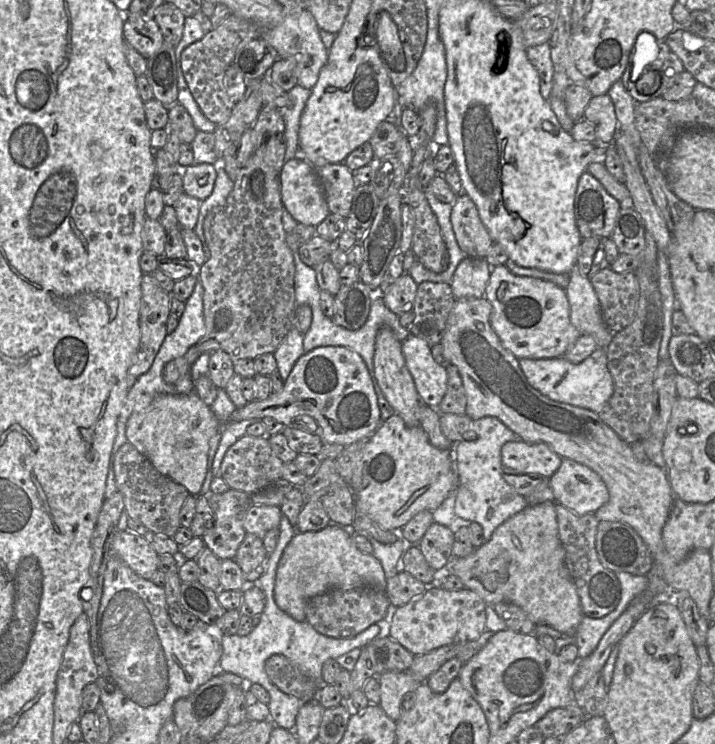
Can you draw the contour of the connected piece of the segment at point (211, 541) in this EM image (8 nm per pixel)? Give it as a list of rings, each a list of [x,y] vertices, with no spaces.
[[[229,489],[221,494],[208,494],[214,513],[214,526],[201,538],[220,560],[234,559],[245,538],[244,517],[253,505],[250,495]]]

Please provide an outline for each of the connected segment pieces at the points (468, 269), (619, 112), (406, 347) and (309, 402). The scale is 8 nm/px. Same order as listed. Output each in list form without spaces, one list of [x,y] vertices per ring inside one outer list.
[[[466,257],[456,268],[450,283],[455,299],[483,298],[491,269],[485,259]]]
[[[621,80],[613,83],[607,94],[614,104],[618,130],[626,135],[632,146],[636,149],[638,156],[642,141],[635,126],[634,107],[636,102],[629,95]]]
[[[413,335],[402,342],[402,353],[421,402],[437,408],[447,390],[446,369],[433,359],[427,342]]]
[[[342,346],[318,347],[302,355],[295,363],[289,377],[279,393],[272,393],[267,399],[248,402],[243,408],[236,409],[230,416],[231,421],[263,419],[270,417],[285,427],[290,427],[298,416],[310,416],[318,423],[315,433],[323,444],[341,444],[344,447],[370,437],[379,427],[381,413],[377,396],[367,366],[362,357],[353,350]]]

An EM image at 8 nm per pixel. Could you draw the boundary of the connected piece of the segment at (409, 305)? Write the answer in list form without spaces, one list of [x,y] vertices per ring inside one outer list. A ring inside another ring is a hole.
[[[403,274],[383,292],[384,304],[399,317],[413,310],[417,289],[418,285],[413,278]]]

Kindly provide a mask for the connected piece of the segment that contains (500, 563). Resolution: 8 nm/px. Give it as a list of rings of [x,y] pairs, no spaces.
[[[556,502],[528,506],[508,519],[492,534],[488,542],[466,558],[451,558],[446,573],[460,578],[464,588],[477,593],[487,605],[510,602],[522,608],[528,618],[537,624],[546,624],[564,635],[574,635],[584,613],[576,586],[565,565],[565,549],[559,539]]]

